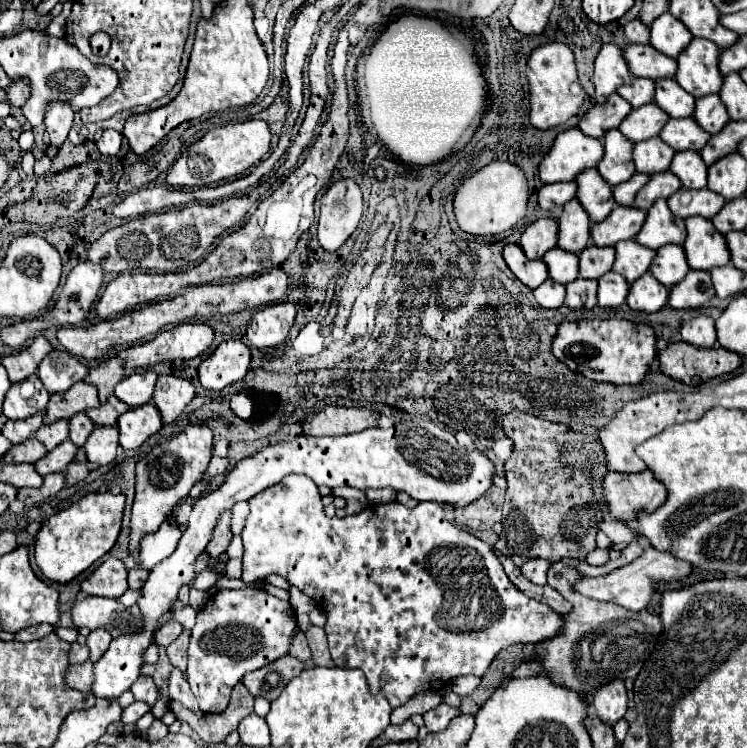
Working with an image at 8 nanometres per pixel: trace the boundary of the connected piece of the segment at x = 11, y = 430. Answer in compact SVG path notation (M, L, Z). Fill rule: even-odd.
M39 411L35 415L31 415L31 419L21 419L21 421L7 421L1 429L1 435L5 439L9 439L13 445L17 443L23 443L23 439L29 439L41 425L43 425L43 415L45 411Z

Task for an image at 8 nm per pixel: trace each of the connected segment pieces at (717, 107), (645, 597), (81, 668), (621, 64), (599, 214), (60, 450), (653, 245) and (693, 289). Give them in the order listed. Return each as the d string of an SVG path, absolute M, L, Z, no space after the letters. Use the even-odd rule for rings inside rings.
M705 95L701 99L695 99L695 121L701 125L703 131L715 135L723 129L723 125L729 121L727 111L717 95Z
M653 547L645 549L645 553L621 567L621 569L615 569L603 577L585 577L581 579L579 583L575 583L575 591L583 593L585 597L591 597L595 601L611 601L611 603L617 603L629 611L641 611L647 607L649 599L651 599L651 593L653 593L653 587L655 583L659 581L679 581L683 577L687 577L691 573L691 565L689 563L683 563L681 559L675 559L671 553L667 551L655 551Z
M81 663L81 665L71 665L67 671L67 685L75 687L83 693L91 691L91 683L93 683L93 663Z
M607 43L601 47L597 59L595 59L595 73L593 73L593 83L595 83L595 101L605 103L611 93L617 91L623 83L631 83L633 75L621 57L621 47Z
M587 169L577 175L577 199L593 223L603 221L615 207L611 187L595 169Z
M67 439L63 443L59 443L59 447L47 451L45 457L35 463L35 471L39 475L65 471L67 469L67 463L71 463L71 457L75 457L75 451L77 451L77 447Z
M657 199L647 211L647 221L635 239L649 249L659 249L669 243L681 245L685 235L685 221L669 211L665 199Z
M689 271L671 291L669 291L669 307L673 309L695 309L705 305L715 297L713 283L707 271Z

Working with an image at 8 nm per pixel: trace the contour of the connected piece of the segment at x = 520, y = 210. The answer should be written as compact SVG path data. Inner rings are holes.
M493 161L465 179L453 197L453 211L461 231L471 235L497 235L511 229L527 211L527 179L523 171L507 161Z

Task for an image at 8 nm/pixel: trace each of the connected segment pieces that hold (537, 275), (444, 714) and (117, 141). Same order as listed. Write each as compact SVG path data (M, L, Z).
M507 245L503 249L503 259L505 263L509 265L509 269L513 271L513 275L523 283L527 285L529 289L535 289L539 287L545 279L547 279L547 267L545 263L539 259L539 261L529 261L521 247L519 245Z
M441 703L441 705L437 705L435 709L431 709L431 711L427 711L427 713L423 715L425 727L427 727L429 731L443 731L443 729L449 725L449 721L451 721L453 717L457 717L459 713L461 713L459 707L451 707L451 705L447 705L447 703Z
M105 129L101 139L97 141L97 149L101 151L101 155L105 157L113 157L117 155L117 151L121 149L121 133L115 131L115 129Z

